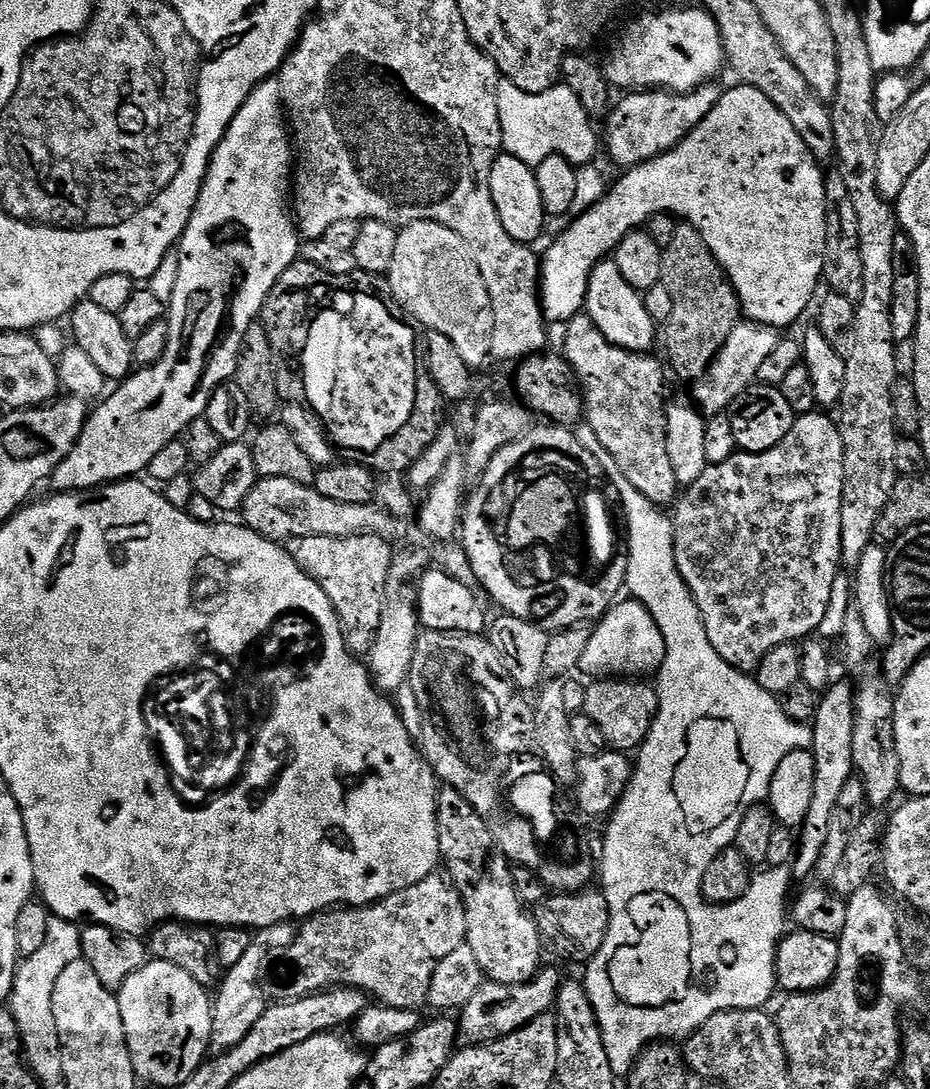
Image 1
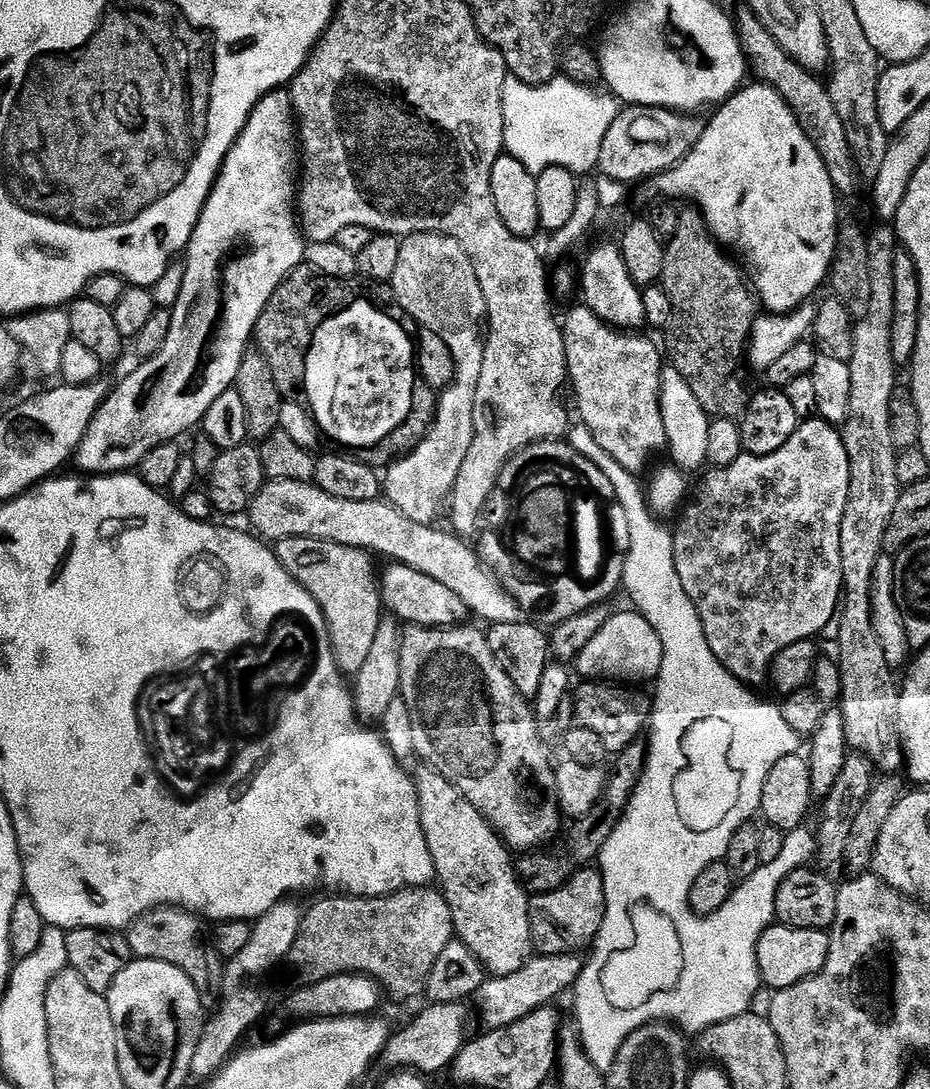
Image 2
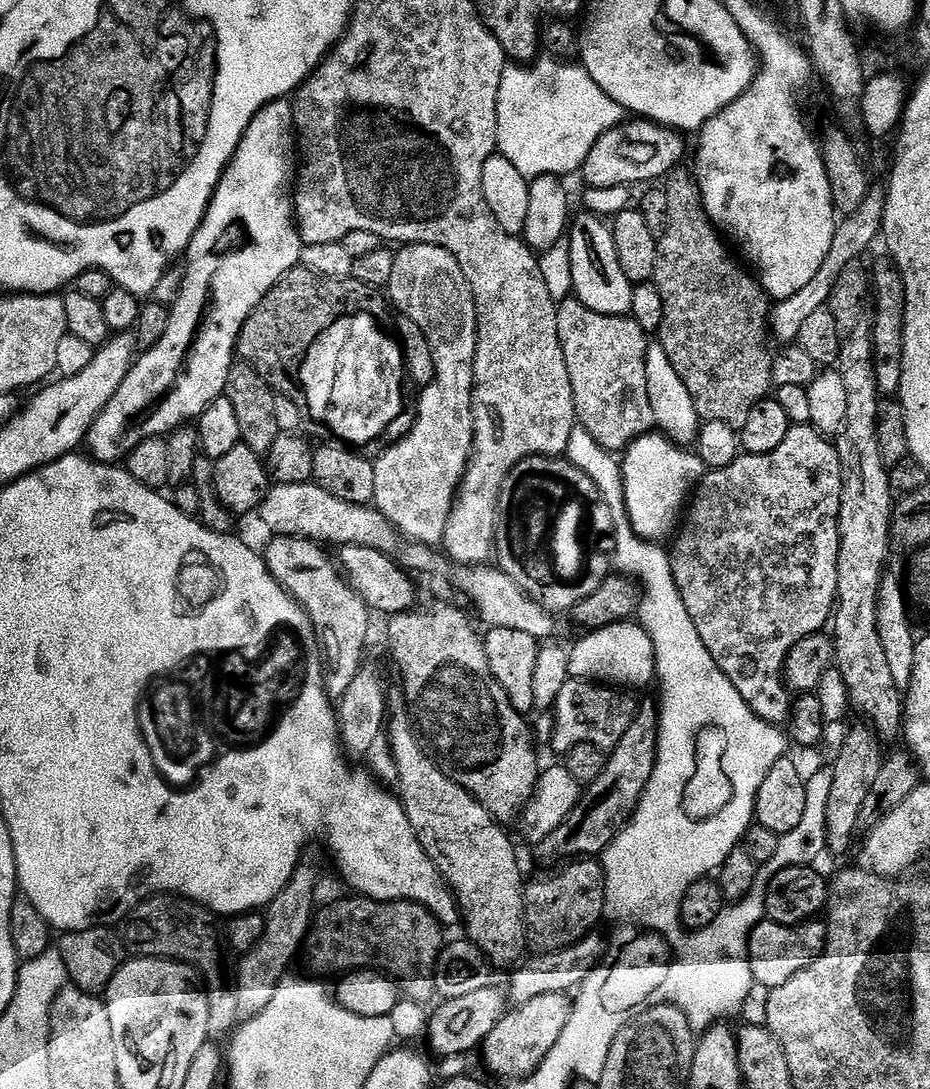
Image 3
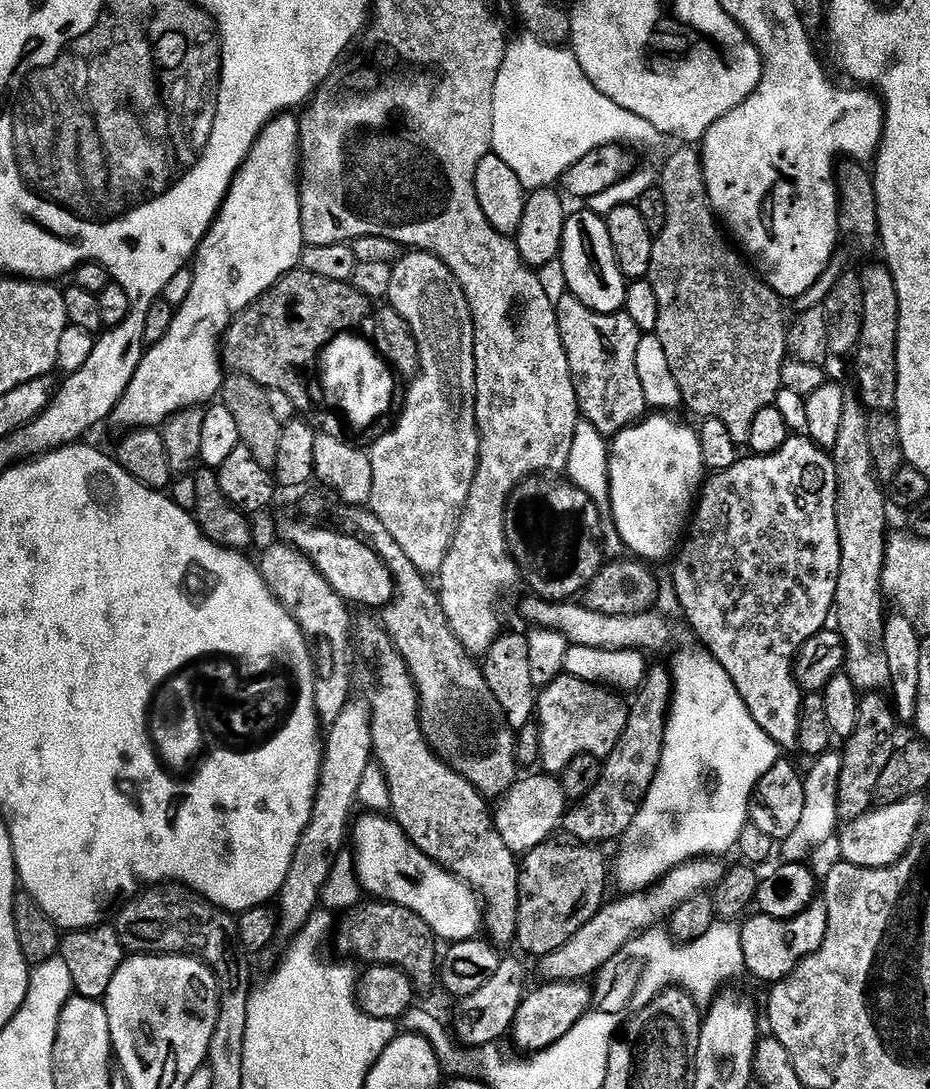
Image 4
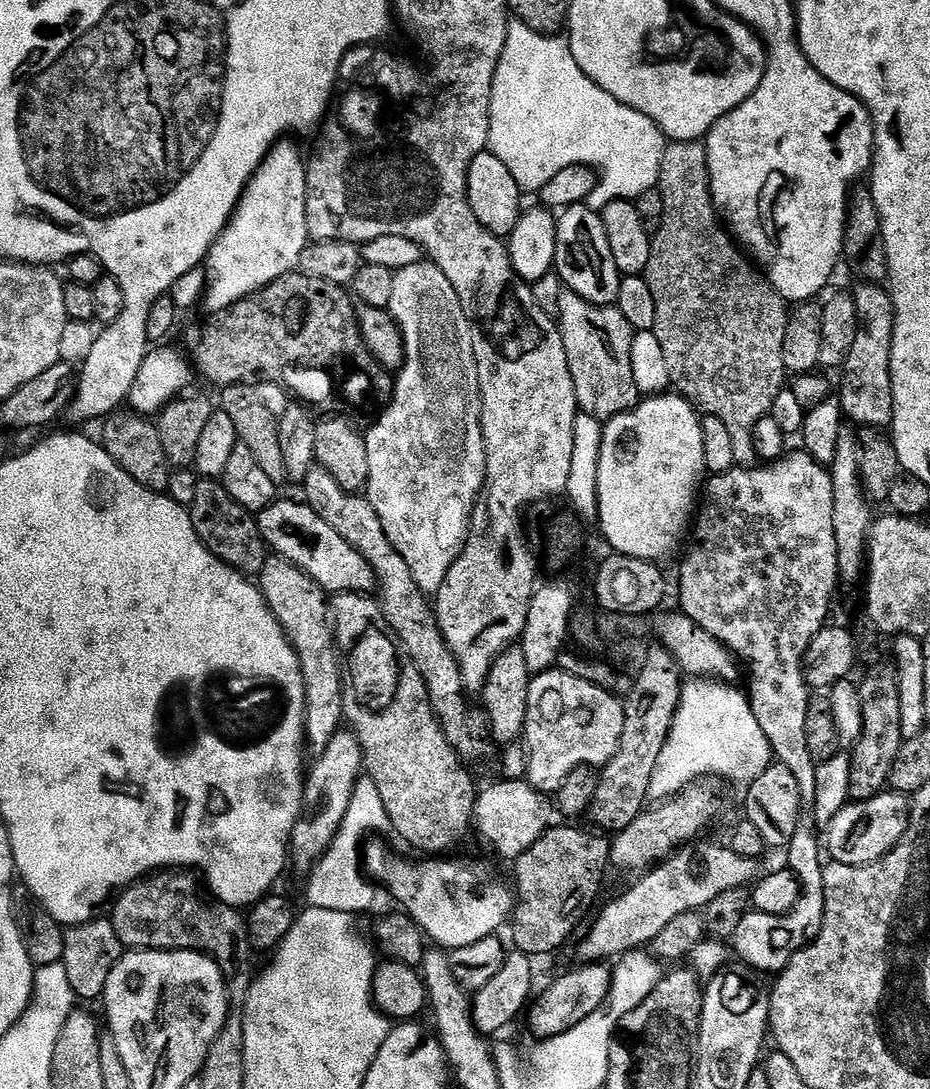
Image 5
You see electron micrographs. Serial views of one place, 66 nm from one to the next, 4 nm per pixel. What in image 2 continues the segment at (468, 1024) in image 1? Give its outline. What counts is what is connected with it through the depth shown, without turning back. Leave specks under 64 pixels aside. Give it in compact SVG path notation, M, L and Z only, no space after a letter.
M540 954L528 960L522 970L512 975L489 977L474 997L478 1004L478 1020L487 1031L502 1029L529 1016L534 1010L551 1005L567 989L573 989L584 962L579 955Z

